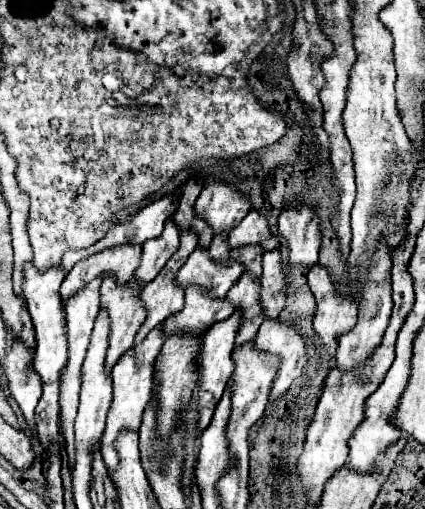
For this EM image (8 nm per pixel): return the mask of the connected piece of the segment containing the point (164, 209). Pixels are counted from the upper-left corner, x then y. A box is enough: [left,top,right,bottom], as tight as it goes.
[62,196,174,274]

